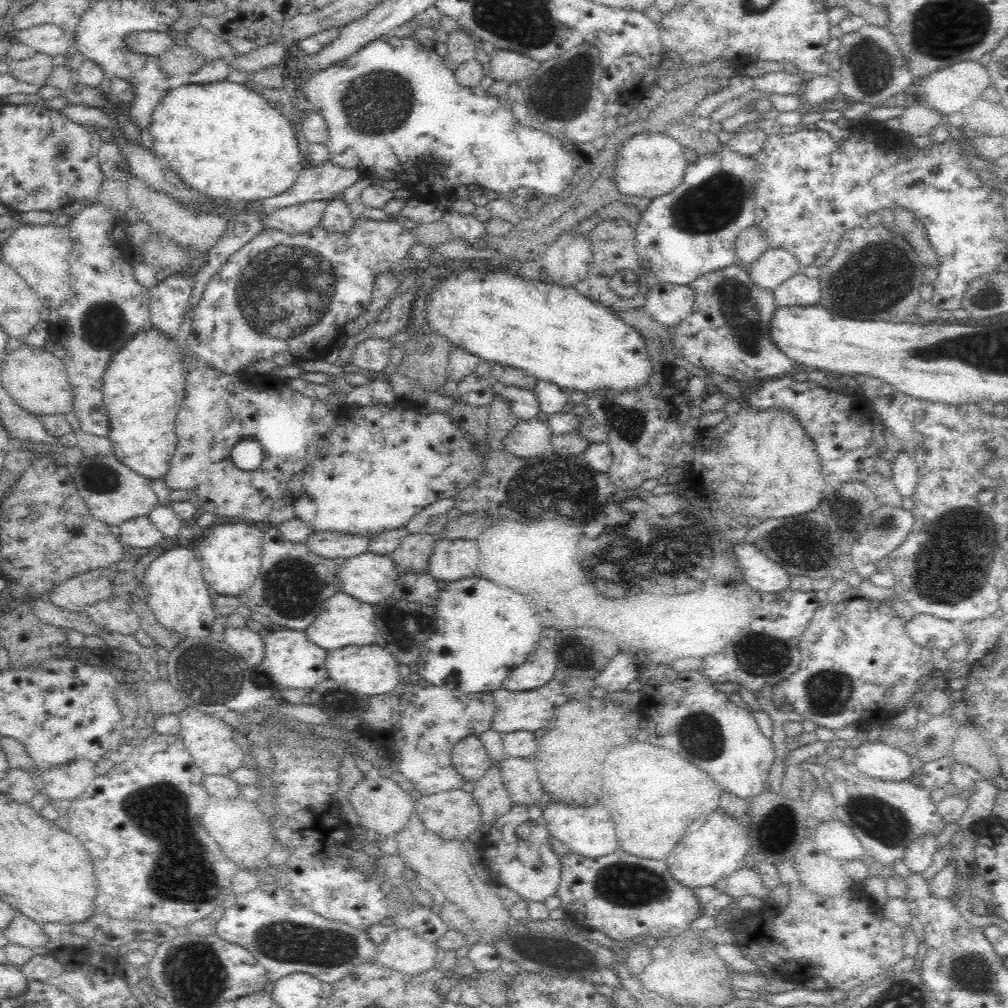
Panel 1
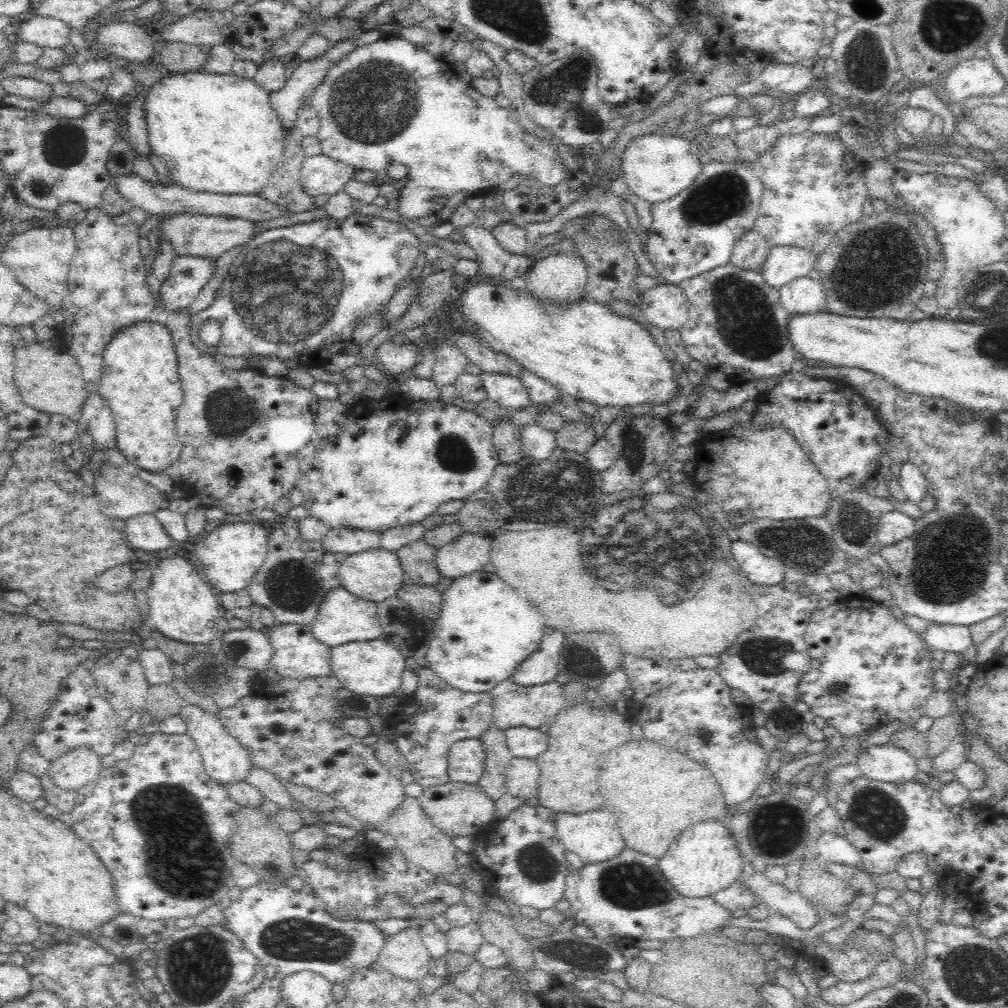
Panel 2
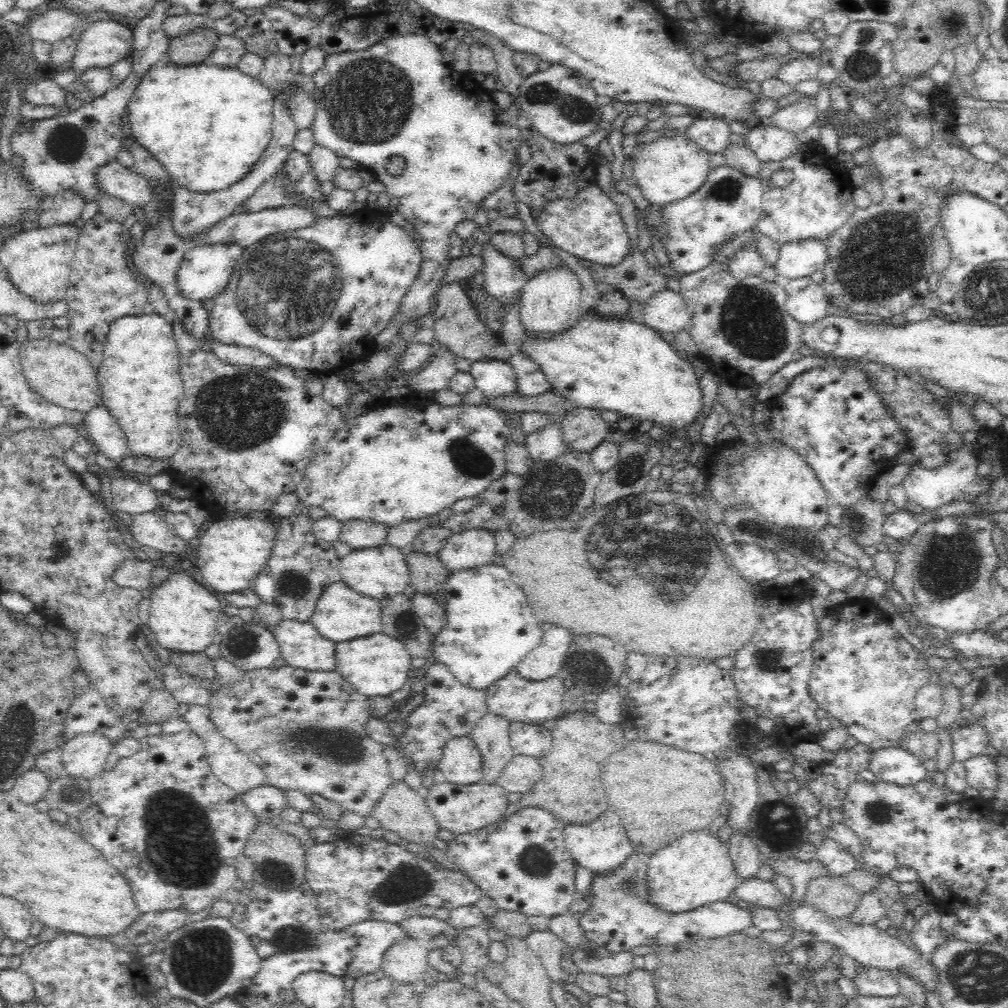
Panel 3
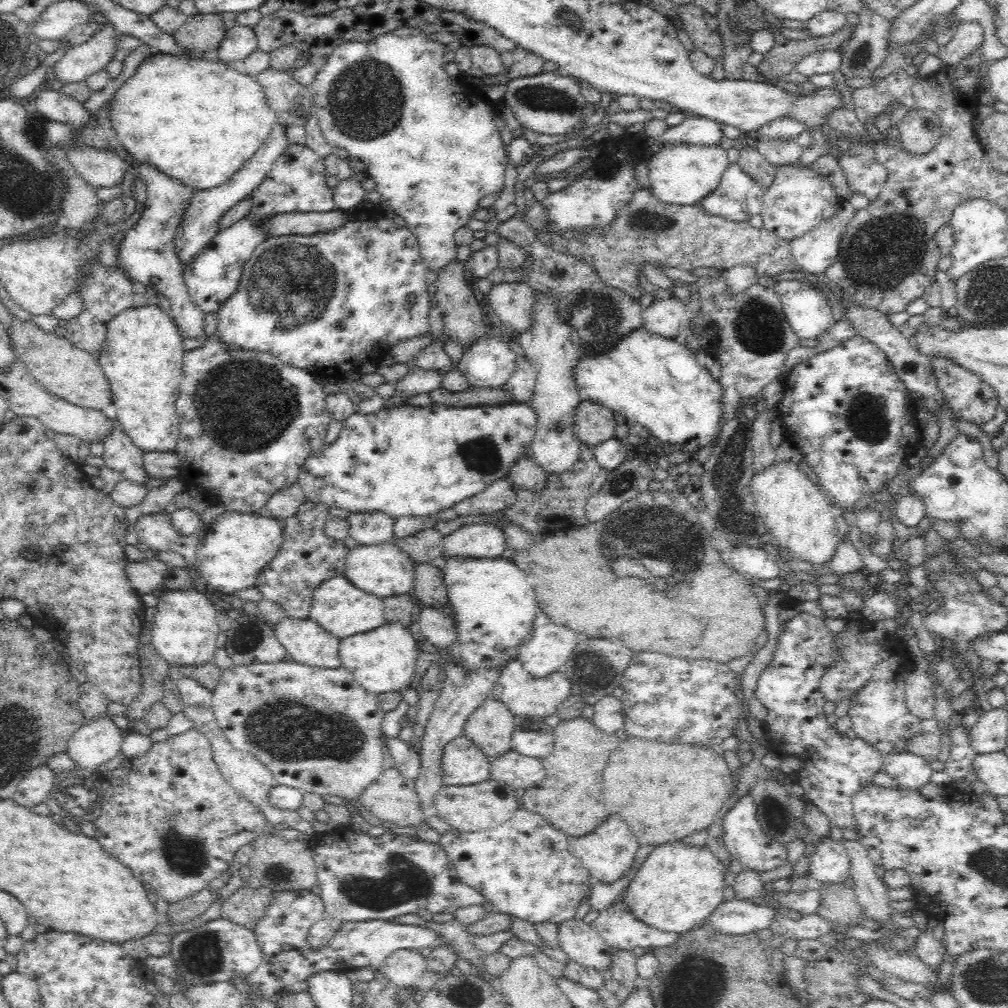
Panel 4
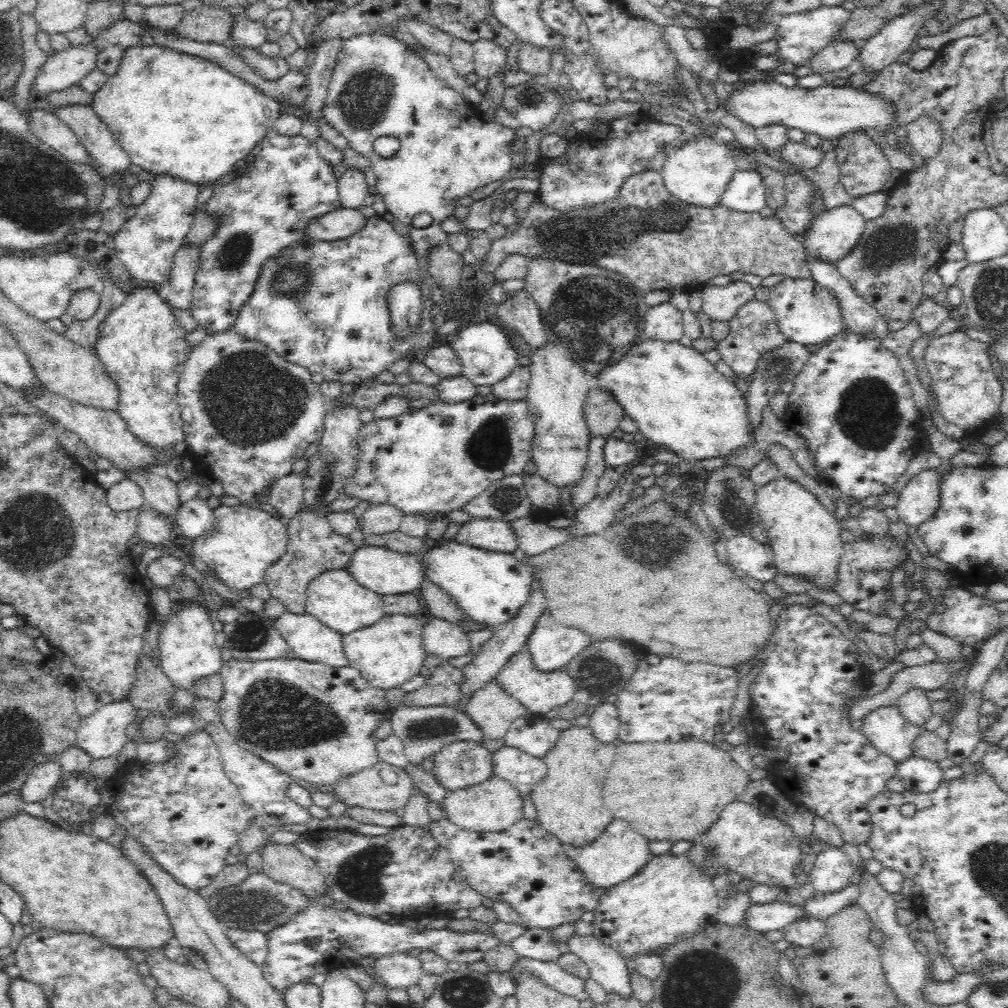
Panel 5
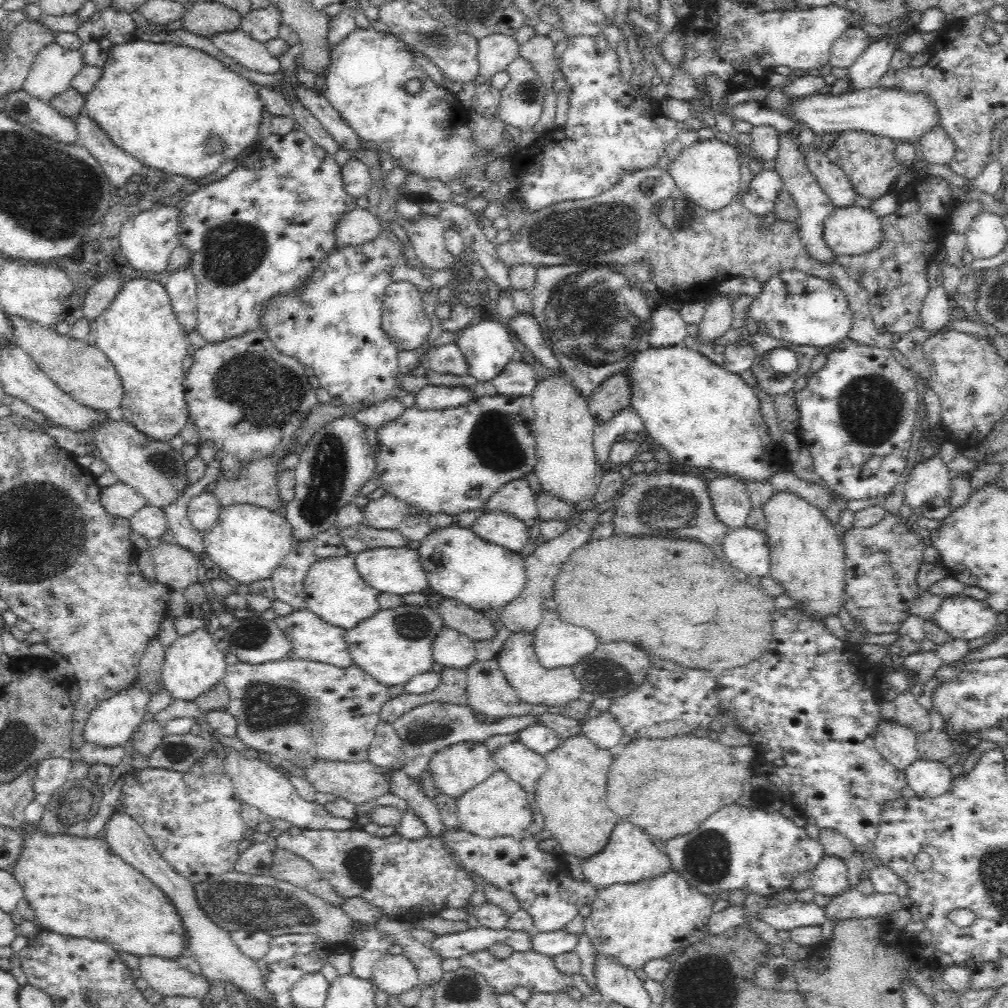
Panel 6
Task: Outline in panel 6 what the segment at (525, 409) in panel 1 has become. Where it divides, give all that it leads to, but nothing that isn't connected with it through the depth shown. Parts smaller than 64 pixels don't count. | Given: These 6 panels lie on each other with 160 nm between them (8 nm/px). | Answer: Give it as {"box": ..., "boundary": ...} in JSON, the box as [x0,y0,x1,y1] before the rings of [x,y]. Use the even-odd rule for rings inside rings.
{"box":[454,319,516,383],"boundary":[[[486,319],[462,329],[455,335],[454,342],[468,363],[469,375],[478,383],[493,382],[496,376],[500,376],[500,373],[507,367],[508,362],[512,360],[512,355],[516,349],[512,345],[508,331],[508,327],[491,319]]]}

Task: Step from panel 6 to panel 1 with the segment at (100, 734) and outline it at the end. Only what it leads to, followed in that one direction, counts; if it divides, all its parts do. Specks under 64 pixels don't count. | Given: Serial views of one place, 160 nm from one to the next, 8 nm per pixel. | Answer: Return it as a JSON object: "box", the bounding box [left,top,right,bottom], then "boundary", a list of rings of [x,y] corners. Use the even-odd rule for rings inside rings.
{"box":[42,759,95,801],"boundary":[[[82,759],[42,774],[42,795],[48,801],[74,800],[94,780],[95,763]]]}

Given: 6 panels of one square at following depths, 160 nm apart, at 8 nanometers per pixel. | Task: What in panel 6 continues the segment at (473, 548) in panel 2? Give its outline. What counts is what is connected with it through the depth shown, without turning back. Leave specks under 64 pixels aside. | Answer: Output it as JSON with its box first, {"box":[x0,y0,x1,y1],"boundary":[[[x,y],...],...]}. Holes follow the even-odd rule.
{"box":[470,512,528,553],"boundary":[[[484,512],[480,518],[474,520],[470,528],[480,539],[515,553],[520,552],[528,543],[528,524],[508,514]]]}

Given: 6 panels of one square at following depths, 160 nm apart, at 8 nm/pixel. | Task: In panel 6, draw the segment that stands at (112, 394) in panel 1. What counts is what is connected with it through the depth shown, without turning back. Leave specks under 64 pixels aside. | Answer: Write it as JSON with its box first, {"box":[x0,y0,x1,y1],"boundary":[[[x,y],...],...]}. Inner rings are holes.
{"box":[95,278,189,442],"boundary":[[[134,278],[123,284],[123,288],[117,292],[108,308],[95,318],[95,345],[112,362],[122,381],[124,397],[120,408],[124,413],[124,420],[144,435],[160,442],[171,442],[187,426],[189,420],[182,366],[188,355],[189,341],[186,338],[187,332],[175,317],[170,300],[164,285],[157,281]]]}

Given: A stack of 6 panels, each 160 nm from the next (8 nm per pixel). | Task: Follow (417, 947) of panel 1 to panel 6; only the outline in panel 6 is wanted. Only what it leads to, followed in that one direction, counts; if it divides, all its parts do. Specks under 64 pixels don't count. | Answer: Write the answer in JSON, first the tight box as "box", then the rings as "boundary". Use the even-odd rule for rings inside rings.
{"box":[373,953,420,997],"boundary":[[[386,953],[375,962],[373,968],[374,985],[386,995],[398,997],[411,988],[420,987],[416,967],[403,954]]]}

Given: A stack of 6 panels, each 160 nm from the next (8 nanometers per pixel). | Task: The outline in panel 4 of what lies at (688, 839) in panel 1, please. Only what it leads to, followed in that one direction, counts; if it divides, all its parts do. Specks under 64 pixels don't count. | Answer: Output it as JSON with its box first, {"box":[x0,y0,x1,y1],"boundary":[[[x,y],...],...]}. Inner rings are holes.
{"box":[621,840,728,934],"boundary":[[[676,840],[674,844],[666,843],[655,847],[649,853],[636,877],[621,896],[638,921],[660,931],[682,934],[702,925],[704,918],[712,915],[712,912],[725,902],[724,890],[727,887],[725,881],[728,877],[728,868],[714,856],[706,844],[686,844]]]}

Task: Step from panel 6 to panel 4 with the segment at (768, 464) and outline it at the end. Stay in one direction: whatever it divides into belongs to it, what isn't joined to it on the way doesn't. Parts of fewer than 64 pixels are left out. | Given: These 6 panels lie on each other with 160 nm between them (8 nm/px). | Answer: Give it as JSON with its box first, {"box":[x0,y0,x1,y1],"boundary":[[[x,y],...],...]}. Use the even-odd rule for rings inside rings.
{"box":[572,326,723,456],"boundary":[[[643,326],[630,330],[616,344],[606,347],[602,352],[590,352],[588,356],[579,356],[578,364],[572,368],[572,374],[582,400],[624,415],[629,425],[640,424],[660,442],[677,445],[691,456],[709,445],[723,427],[721,385],[698,363],[694,350],[685,344],[679,344],[674,338],[669,339],[648,332]]]}

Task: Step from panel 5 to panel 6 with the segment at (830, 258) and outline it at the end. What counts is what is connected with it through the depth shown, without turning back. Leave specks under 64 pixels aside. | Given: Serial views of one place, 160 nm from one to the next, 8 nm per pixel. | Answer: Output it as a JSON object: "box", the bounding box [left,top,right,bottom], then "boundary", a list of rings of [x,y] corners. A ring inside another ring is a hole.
{"box":[822,206,882,256],"boundary":[[[838,206],[824,220],[822,234],[836,256],[856,256],[880,244],[882,225],[868,207]]]}

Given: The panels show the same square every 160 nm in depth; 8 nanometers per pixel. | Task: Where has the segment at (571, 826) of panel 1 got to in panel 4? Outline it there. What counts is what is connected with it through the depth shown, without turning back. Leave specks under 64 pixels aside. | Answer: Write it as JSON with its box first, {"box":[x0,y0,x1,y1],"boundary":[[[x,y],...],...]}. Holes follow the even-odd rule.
{"box":[567,816,640,884],"boundary":[[[608,816],[600,826],[596,826],[592,832],[584,836],[567,836],[568,848],[572,856],[580,860],[582,867],[593,881],[611,884],[622,878],[624,872],[631,868],[636,856],[636,850],[640,848],[636,836],[628,830],[624,820],[620,816]]]}

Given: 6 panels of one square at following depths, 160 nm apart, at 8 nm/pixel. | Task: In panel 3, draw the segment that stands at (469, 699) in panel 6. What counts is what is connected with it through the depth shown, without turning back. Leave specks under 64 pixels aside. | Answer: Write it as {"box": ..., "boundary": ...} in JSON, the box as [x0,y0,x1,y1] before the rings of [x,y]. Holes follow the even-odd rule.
{"box":[469,712,515,785],"boundary":[[[487,712],[469,734],[481,752],[481,782],[486,785],[496,784],[503,768],[515,755],[510,747],[509,726],[510,721]]]}

